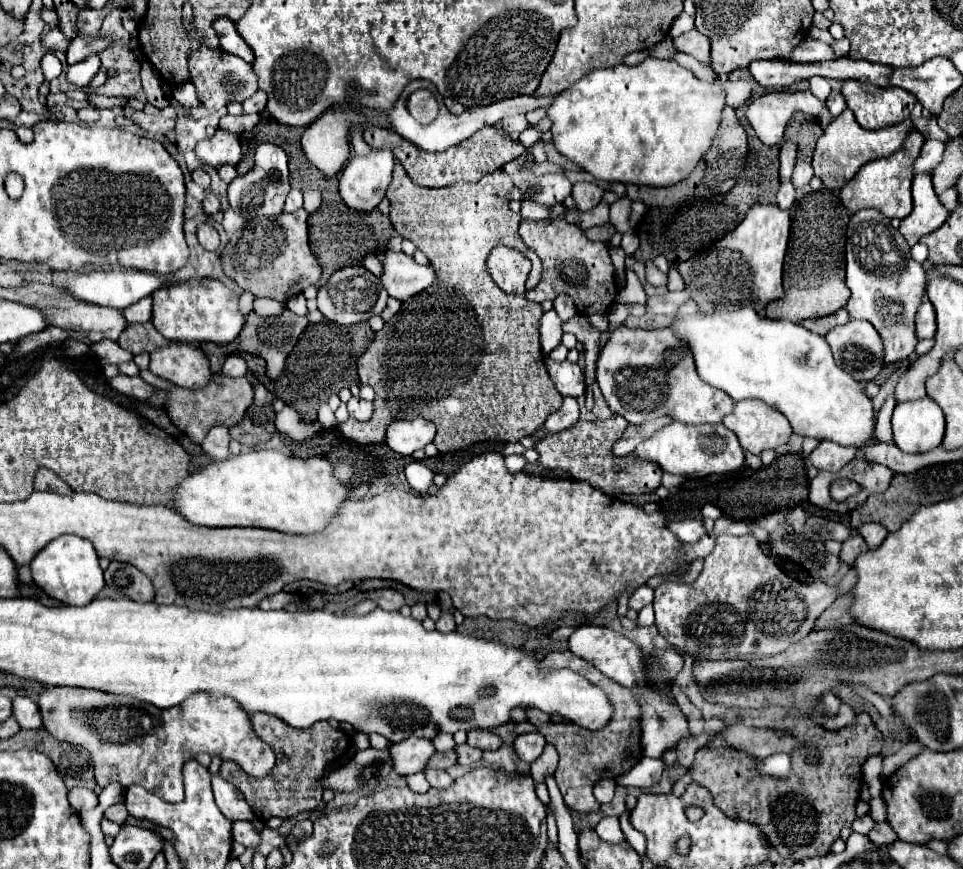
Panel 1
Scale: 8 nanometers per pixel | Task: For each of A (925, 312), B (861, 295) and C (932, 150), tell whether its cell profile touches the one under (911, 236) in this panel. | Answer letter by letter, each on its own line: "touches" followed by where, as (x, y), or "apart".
A: apart
B: touches (904, 238)
C: touches (923, 171)

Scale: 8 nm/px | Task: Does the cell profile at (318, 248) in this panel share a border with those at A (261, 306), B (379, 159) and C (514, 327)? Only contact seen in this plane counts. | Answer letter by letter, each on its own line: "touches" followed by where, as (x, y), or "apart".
A: apart
B: touches (351, 207)
C: touches (390, 221)

